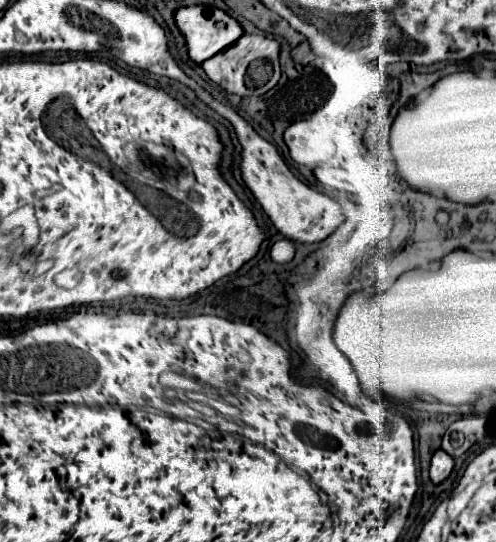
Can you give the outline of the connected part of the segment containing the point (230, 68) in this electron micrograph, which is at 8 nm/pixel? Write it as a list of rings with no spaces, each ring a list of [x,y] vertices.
[[[243,34],[237,44],[203,62],[207,76],[231,94],[247,96],[247,68],[257,58],[279,58],[279,42],[259,34]]]

